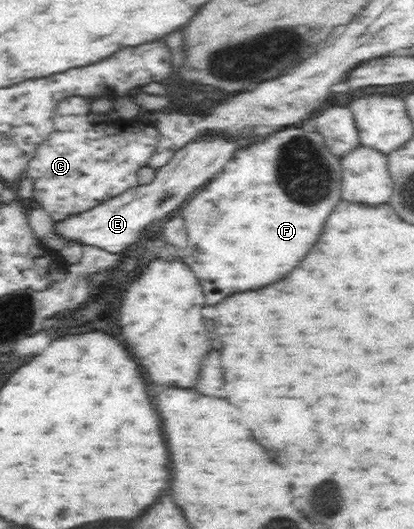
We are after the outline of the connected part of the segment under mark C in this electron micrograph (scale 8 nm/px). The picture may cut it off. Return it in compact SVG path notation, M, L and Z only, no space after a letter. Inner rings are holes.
M85 98L62 100L54 114L56 132L38 148L25 176L32 180L34 198L53 221L64 220L100 206L138 186L136 172L156 153L159 132L152 124L92 124Z

